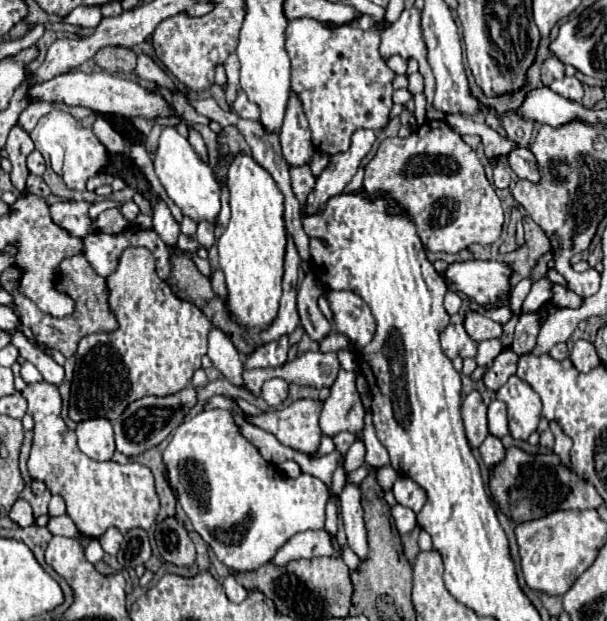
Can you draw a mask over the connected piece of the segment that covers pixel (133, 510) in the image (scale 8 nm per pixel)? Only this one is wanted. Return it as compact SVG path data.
M47 381L27 385L21 393L29 403L29 415L35 421L33 447L27 459L31 479L41 479L55 495L61 493L67 503L67 515L73 519L81 535L99 537L109 527L117 527L123 535L133 529L149 529L159 515L159 495L155 491L153 473L149 467L129 461L119 465L115 461L95 461L81 453L77 437L67 429L61 419L61 395L59 387Z

